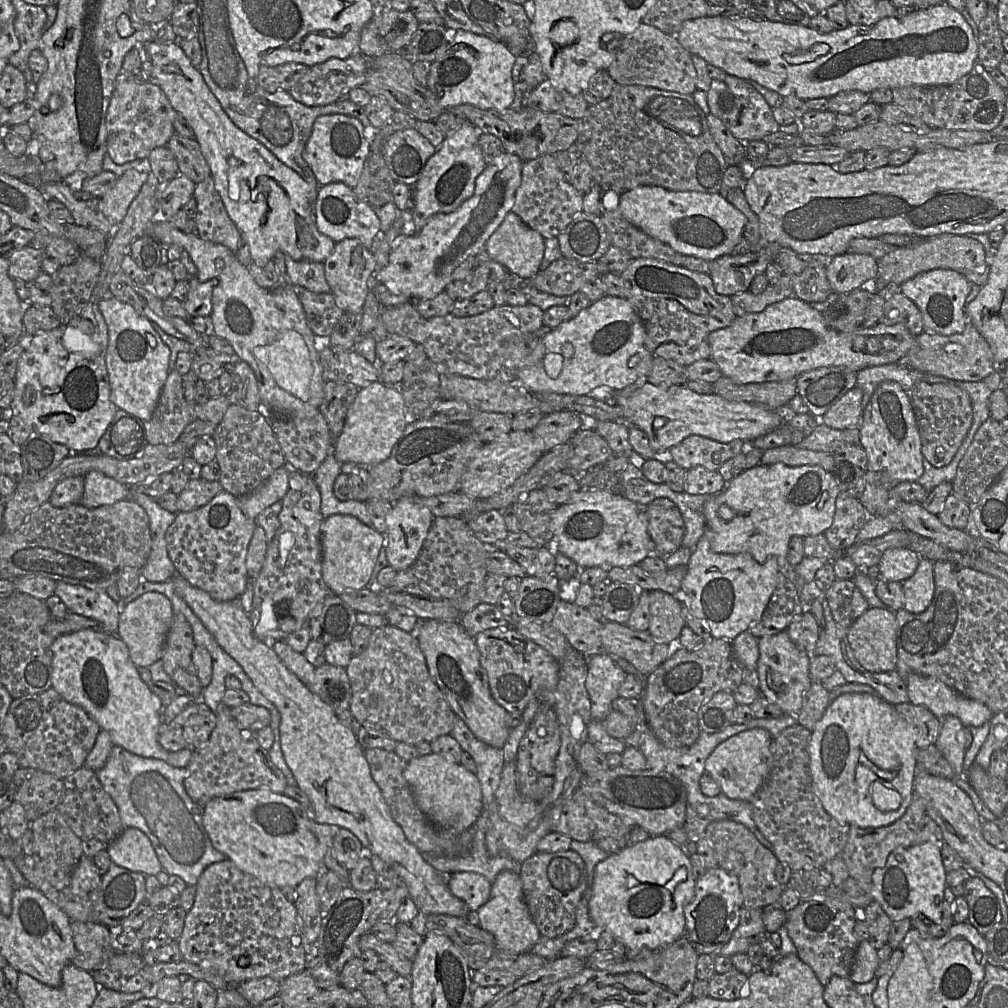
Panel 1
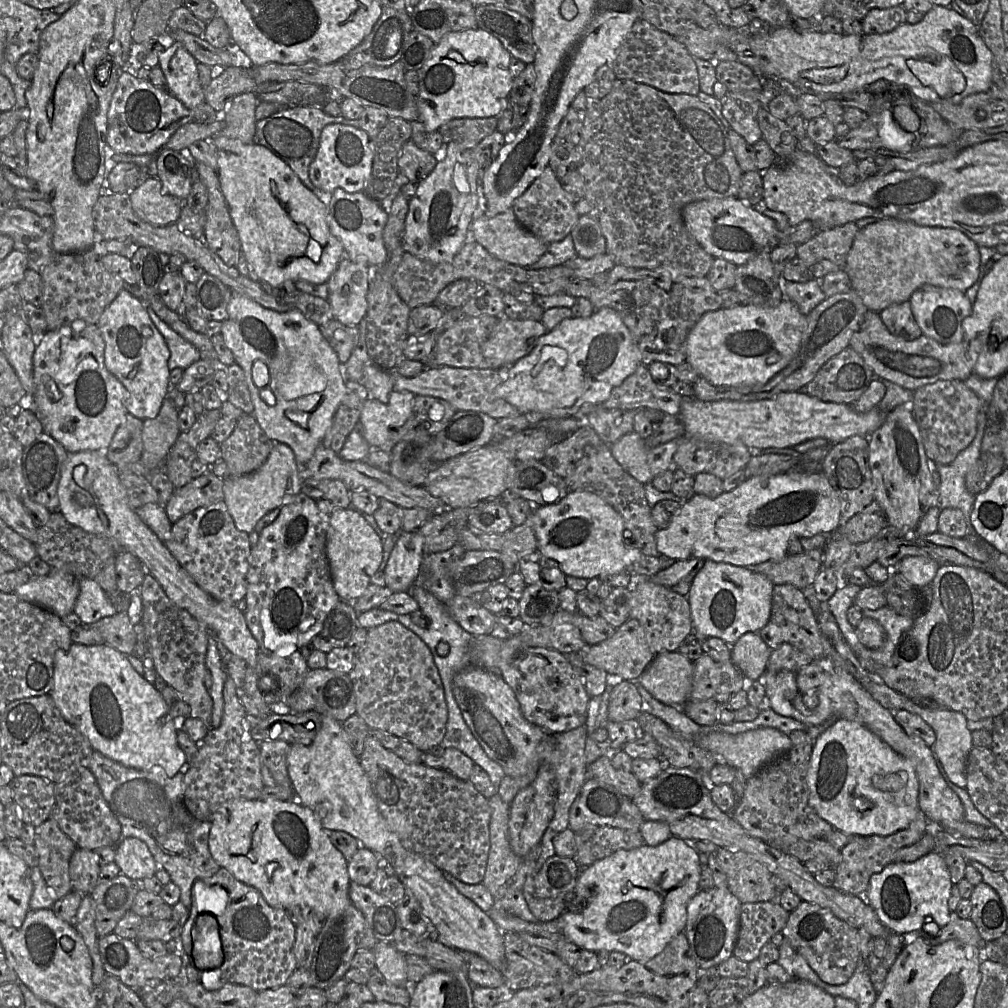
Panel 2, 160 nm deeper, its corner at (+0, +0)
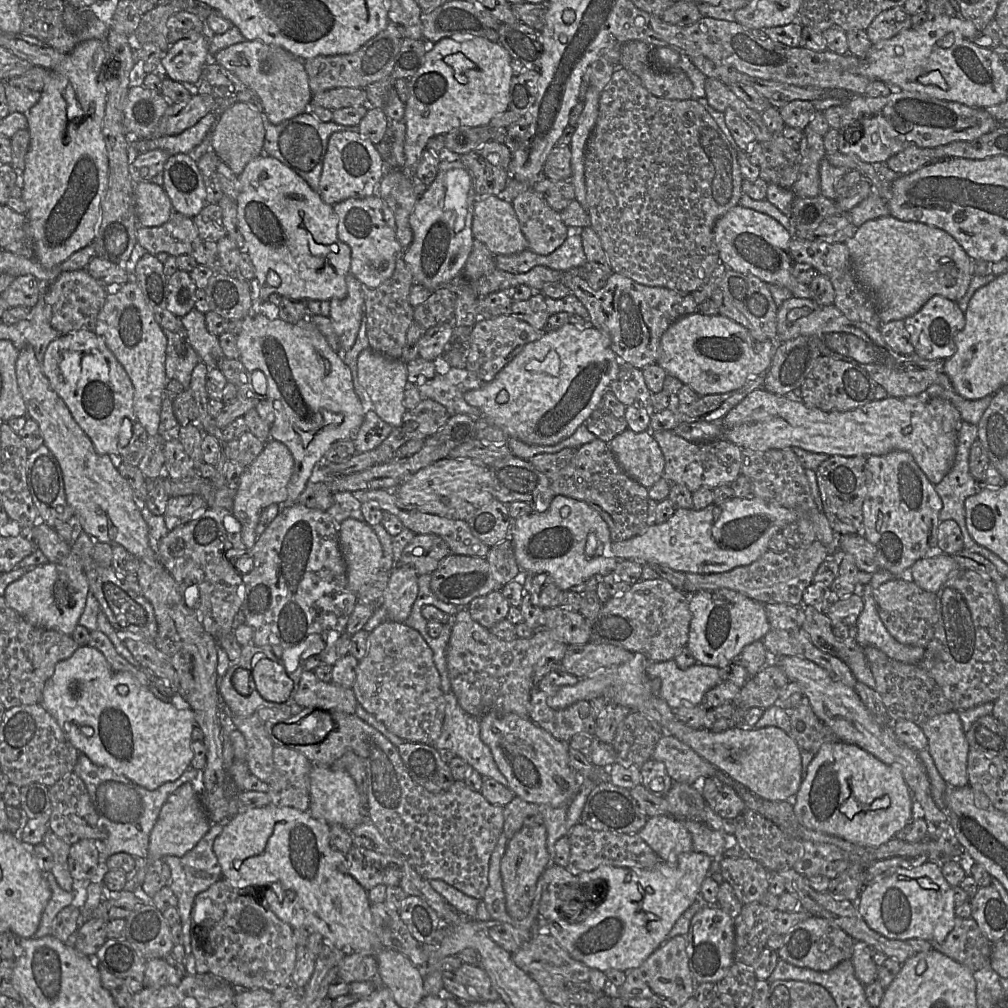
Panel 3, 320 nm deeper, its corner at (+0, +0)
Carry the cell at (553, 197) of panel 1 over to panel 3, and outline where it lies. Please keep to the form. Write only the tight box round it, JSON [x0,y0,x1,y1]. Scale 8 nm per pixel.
[512,187,568,255]

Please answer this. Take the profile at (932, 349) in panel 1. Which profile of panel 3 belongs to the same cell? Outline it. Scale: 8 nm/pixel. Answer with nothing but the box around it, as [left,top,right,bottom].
[777,298,945,397]

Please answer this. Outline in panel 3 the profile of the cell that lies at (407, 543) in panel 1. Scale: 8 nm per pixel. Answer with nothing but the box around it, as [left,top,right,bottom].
[382,564,418,623]

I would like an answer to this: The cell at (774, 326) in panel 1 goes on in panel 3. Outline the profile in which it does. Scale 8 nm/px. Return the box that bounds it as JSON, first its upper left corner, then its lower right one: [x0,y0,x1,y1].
[657,312,777,397]

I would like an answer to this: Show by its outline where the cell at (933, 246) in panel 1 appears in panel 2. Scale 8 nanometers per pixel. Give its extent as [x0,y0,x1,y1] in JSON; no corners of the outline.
[843,218,981,312]

